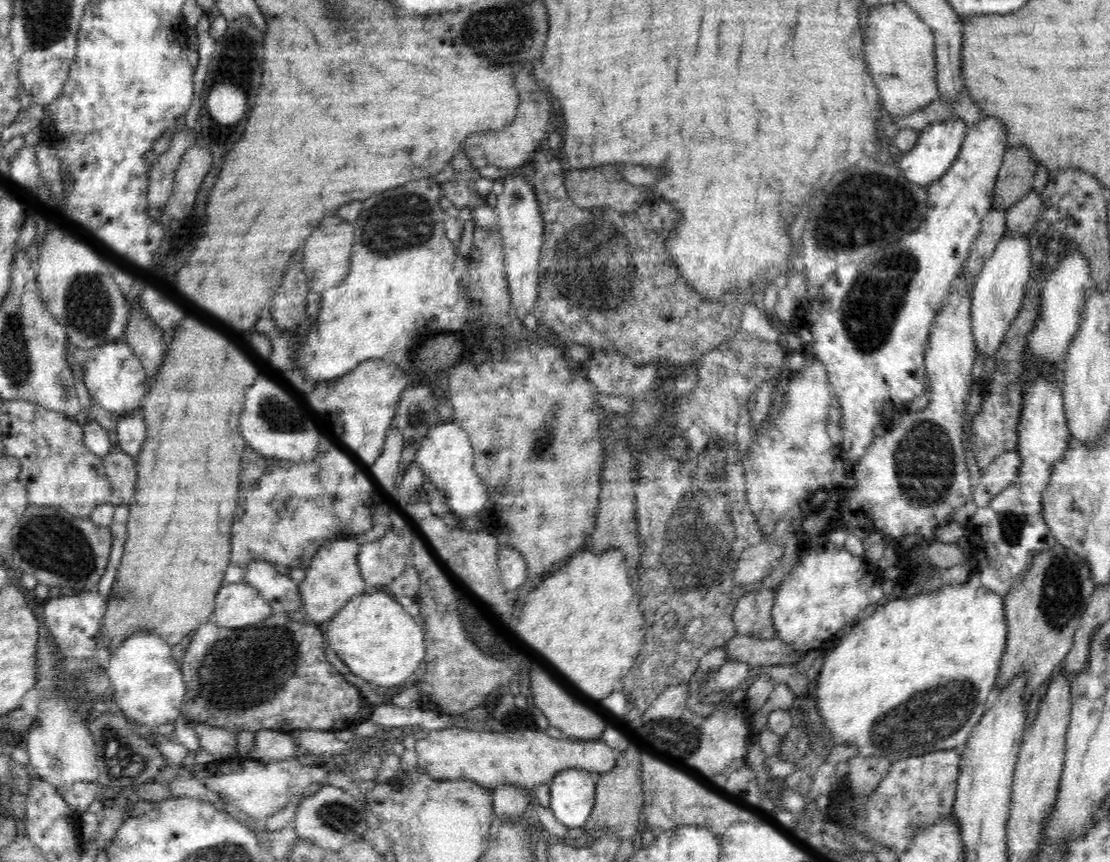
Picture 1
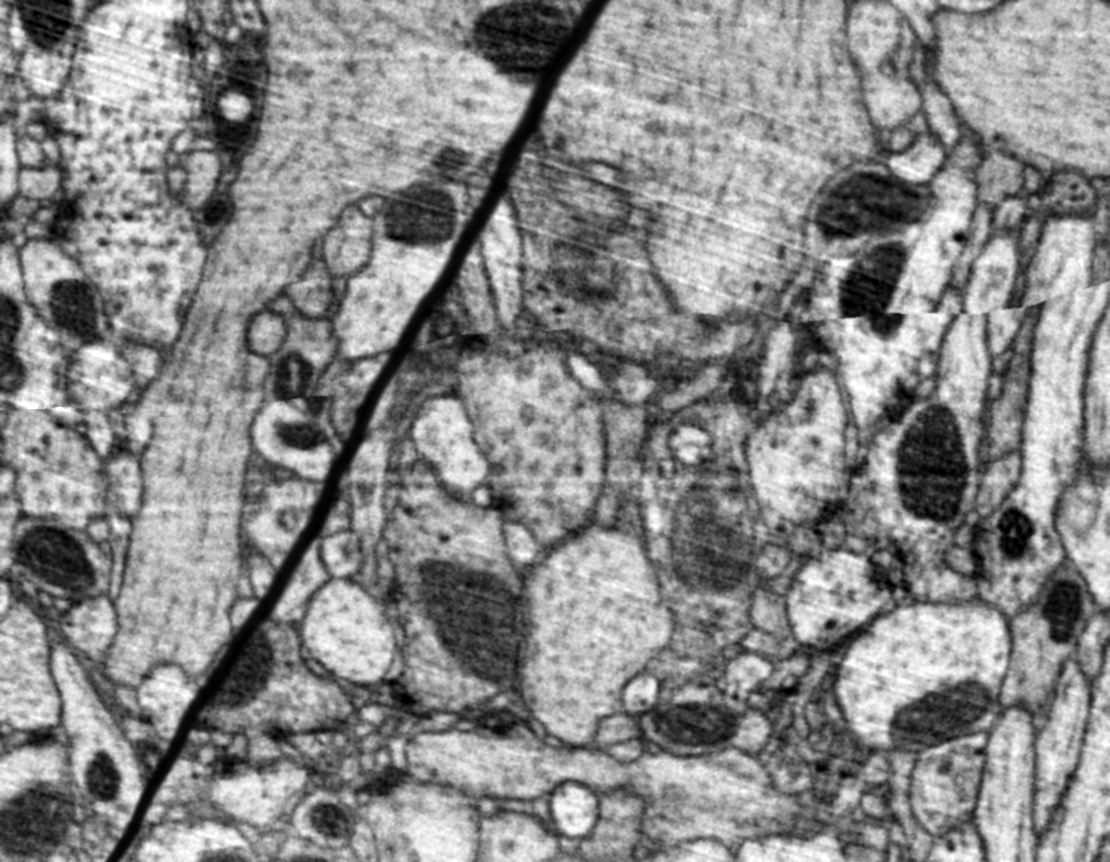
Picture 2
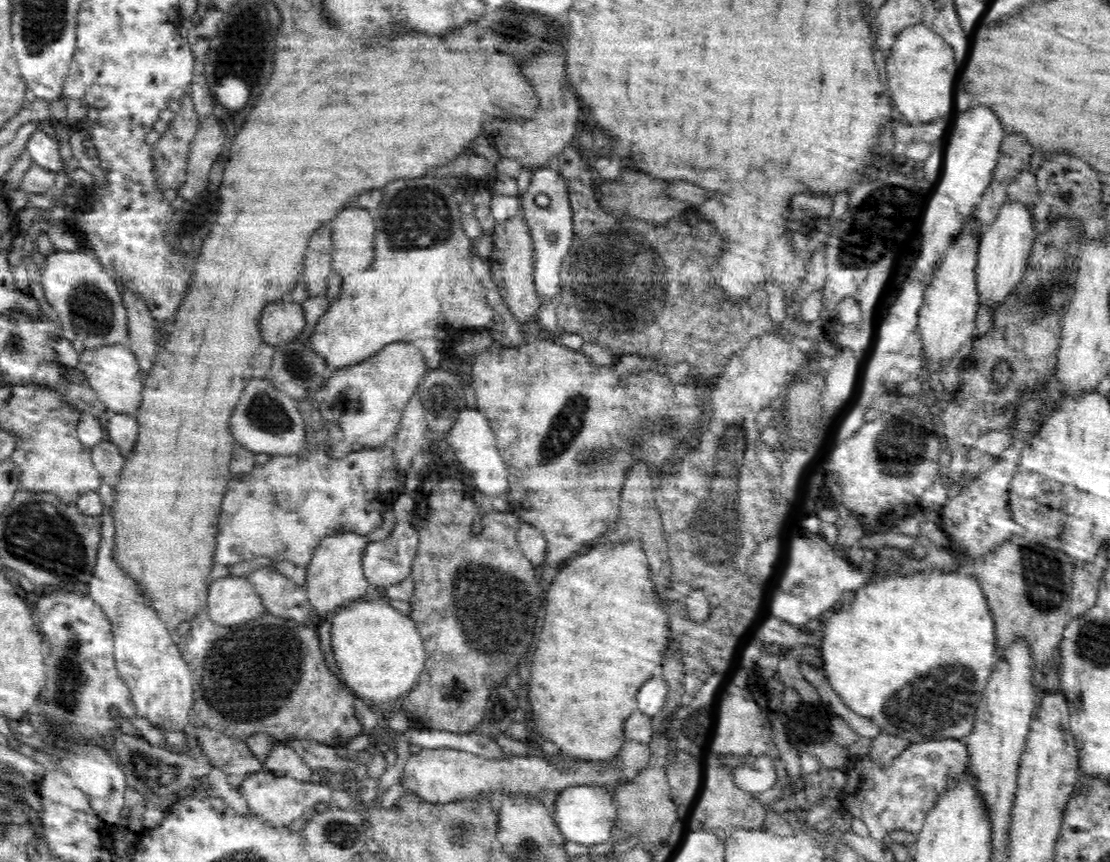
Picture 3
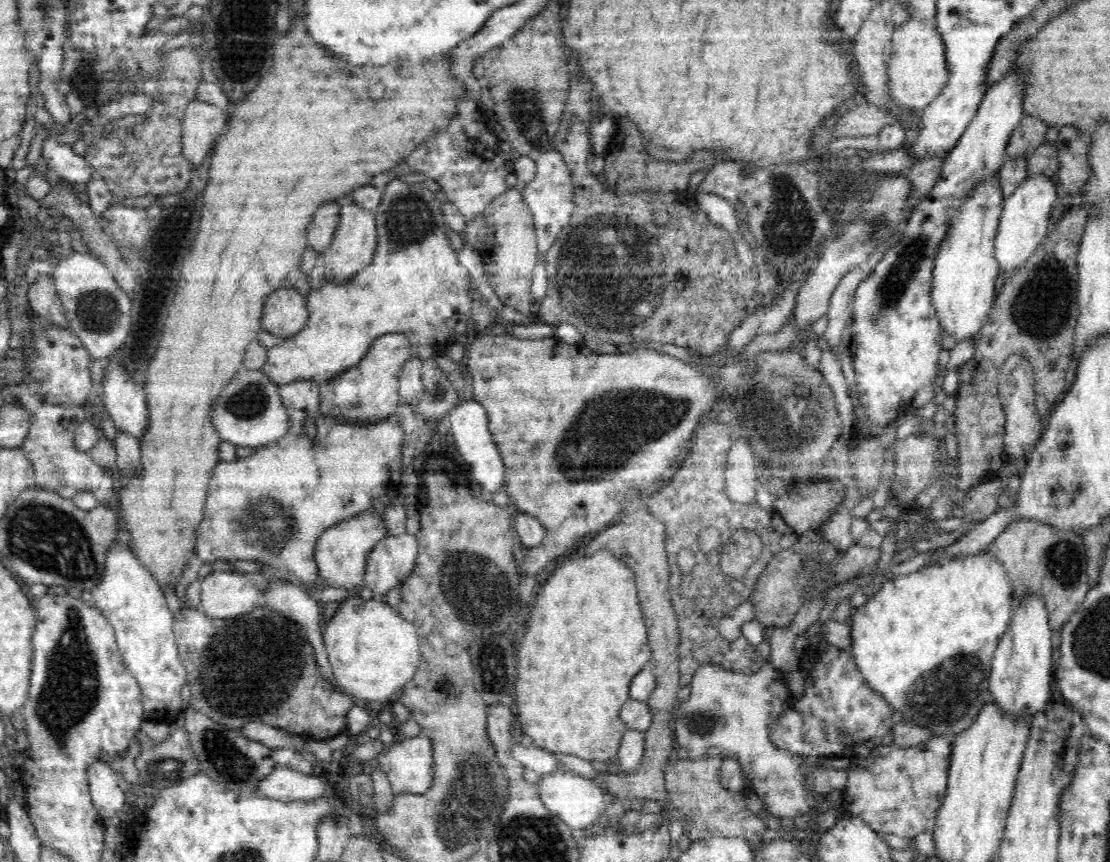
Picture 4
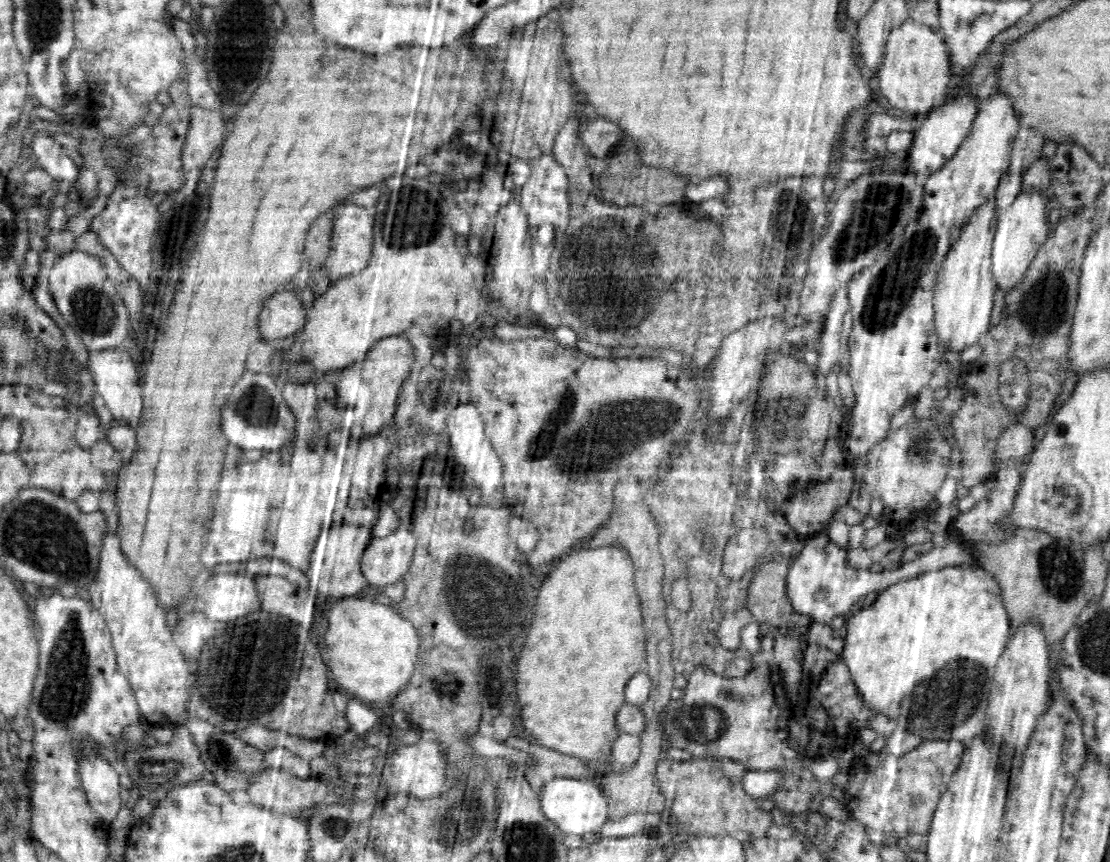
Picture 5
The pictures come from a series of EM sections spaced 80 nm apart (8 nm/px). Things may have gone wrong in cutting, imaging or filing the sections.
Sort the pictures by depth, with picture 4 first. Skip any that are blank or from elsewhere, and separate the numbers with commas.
4, 5, 3, 1, 2

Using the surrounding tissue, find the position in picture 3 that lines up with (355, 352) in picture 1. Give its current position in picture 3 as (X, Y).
(380, 336)

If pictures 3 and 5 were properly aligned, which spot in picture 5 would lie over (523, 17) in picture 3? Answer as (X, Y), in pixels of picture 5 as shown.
(518, 15)

